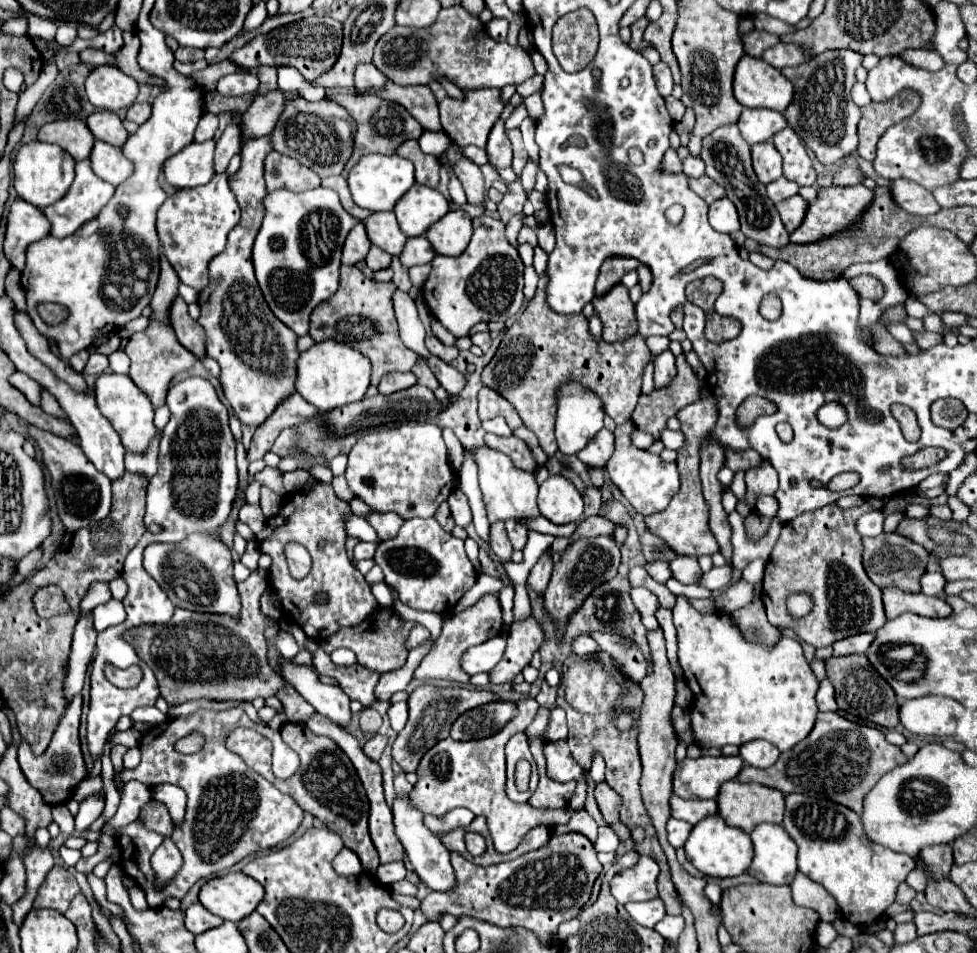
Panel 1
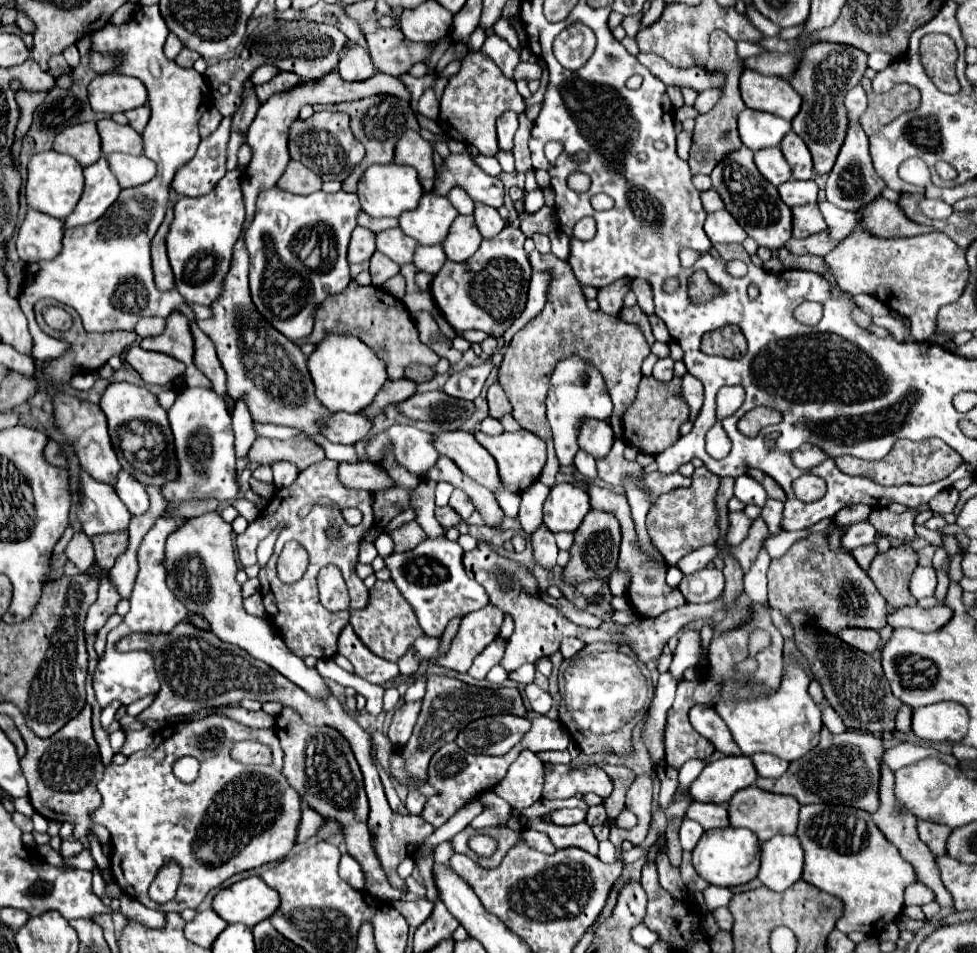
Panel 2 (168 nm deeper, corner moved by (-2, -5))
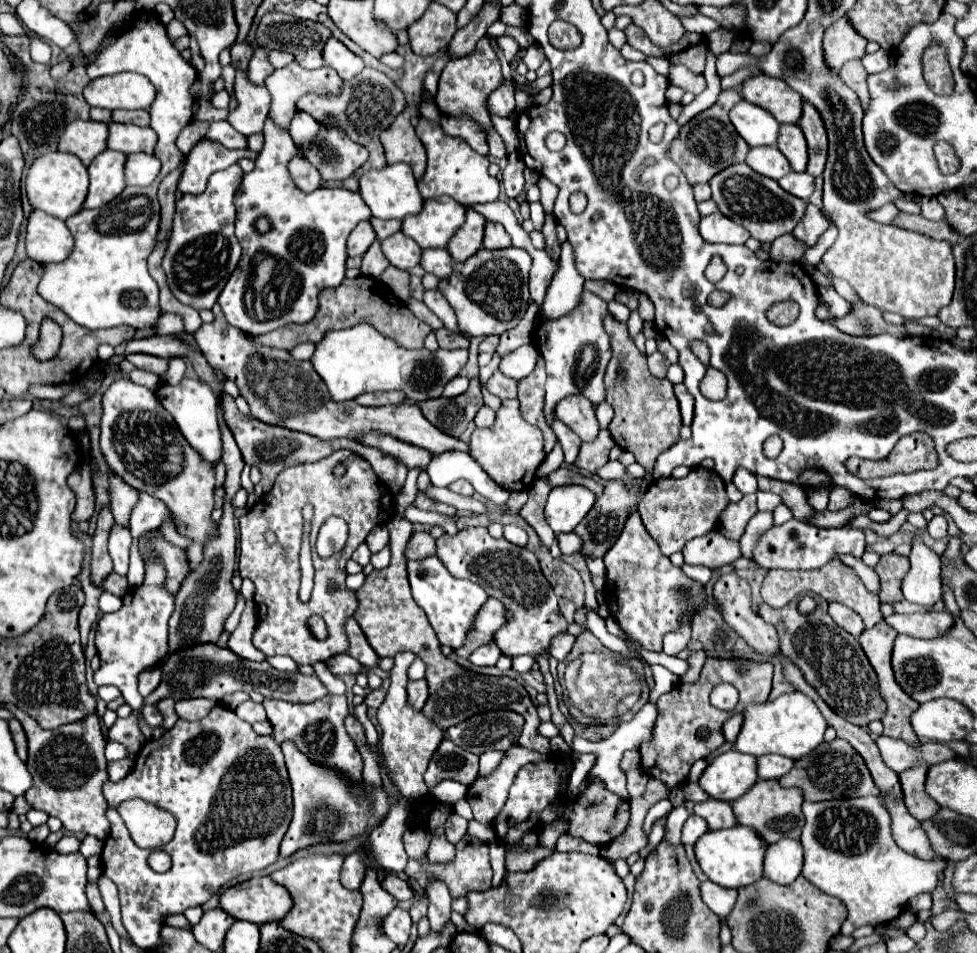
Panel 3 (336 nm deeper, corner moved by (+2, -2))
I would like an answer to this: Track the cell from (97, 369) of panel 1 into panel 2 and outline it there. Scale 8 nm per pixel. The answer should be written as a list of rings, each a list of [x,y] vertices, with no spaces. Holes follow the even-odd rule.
[[[89,371],[89,373],[79,373],[71,379],[71,387],[77,389],[77,391],[87,391],[93,387],[93,383],[97,381],[97,373],[95,371]]]

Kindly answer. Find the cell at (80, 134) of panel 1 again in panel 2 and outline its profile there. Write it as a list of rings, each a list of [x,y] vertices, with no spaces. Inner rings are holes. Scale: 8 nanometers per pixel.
[[[81,123],[61,131],[53,145],[55,151],[75,157],[83,167],[93,165],[101,157],[101,137],[97,123]]]

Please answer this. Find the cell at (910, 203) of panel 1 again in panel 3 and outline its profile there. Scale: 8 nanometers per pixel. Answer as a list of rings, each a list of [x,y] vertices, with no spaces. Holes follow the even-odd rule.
[[[925,196],[921,200],[921,214],[927,218],[927,220],[943,220],[945,218],[945,210],[943,206],[939,204],[937,198],[929,198]]]

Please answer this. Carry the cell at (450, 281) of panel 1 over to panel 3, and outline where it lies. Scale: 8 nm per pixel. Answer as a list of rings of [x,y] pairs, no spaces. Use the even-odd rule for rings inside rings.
[[[481,248],[475,256],[463,262],[465,266],[455,266],[453,274],[439,282],[439,292],[449,300],[451,308],[455,310],[459,328],[467,336],[489,336],[501,334],[517,326],[523,318],[527,304],[529,304],[529,268],[531,256],[523,248],[503,248],[503,250],[487,250]]]

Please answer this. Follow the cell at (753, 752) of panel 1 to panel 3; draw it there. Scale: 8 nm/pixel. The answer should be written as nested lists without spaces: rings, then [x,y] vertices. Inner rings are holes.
[[[765,754],[757,758],[757,774],[761,780],[775,780],[793,768],[793,760],[779,754]]]

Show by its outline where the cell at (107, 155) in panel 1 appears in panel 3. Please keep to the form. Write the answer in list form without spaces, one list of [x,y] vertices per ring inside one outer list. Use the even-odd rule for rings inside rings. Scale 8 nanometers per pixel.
[[[129,154],[125,164],[125,182],[131,186],[147,186],[159,174],[159,160],[149,154]]]

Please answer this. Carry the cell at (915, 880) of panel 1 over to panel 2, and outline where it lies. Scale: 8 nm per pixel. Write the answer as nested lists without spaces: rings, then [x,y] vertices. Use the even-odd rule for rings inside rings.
[[[913,883],[905,891],[905,905],[927,905],[933,899],[935,899],[935,893],[923,883]]]

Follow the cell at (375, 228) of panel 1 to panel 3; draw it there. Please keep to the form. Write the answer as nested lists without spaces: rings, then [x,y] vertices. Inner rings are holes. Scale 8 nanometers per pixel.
[[[395,232],[391,238],[381,242],[383,254],[387,256],[387,260],[401,270],[409,270],[413,266],[419,264],[421,258],[421,248],[403,232]]]

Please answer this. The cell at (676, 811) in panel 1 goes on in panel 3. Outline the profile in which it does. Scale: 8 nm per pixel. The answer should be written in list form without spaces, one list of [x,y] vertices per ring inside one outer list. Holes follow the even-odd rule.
[[[709,798],[705,802],[697,802],[693,806],[693,812],[697,816],[701,816],[709,824],[709,830],[733,828],[737,824],[737,820],[733,816],[733,810],[731,810],[731,804],[729,802],[723,802],[723,800]]]

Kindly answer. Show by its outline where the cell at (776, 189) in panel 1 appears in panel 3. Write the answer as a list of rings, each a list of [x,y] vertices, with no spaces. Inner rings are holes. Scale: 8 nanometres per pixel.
[[[789,172],[787,176],[783,176],[783,178],[779,180],[779,186],[781,186],[783,190],[787,190],[789,194],[793,194],[793,196],[797,196],[797,198],[801,198],[801,200],[807,202],[809,196],[813,194],[815,178],[813,178],[811,174],[807,174],[807,172],[801,172],[801,174]]]

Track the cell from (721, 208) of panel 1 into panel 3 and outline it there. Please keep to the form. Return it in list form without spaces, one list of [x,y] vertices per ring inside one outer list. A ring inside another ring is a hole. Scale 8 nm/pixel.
[[[721,212],[703,216],[699,232],[707,242],[723,242],[723,244],[745,244],[745,240],[749,238],[745,228],[741,228],[733,220],[727,220],[727,216],[723,216]]]

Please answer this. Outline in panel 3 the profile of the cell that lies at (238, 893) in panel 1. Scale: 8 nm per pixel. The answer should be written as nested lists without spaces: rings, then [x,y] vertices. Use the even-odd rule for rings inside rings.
[[[259,876],[223,890],[219,906],[235,920],[265,924],[281,920],[293,904],[287,888],[275,884],[269,876]]]

